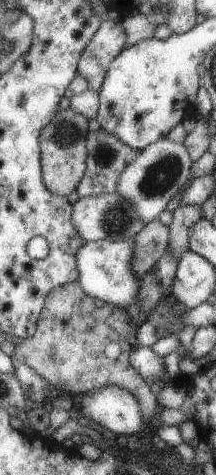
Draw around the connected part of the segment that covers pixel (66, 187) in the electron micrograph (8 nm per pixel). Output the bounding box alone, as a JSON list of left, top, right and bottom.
[40,107,91,197]

